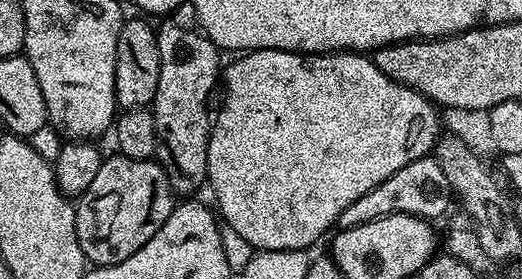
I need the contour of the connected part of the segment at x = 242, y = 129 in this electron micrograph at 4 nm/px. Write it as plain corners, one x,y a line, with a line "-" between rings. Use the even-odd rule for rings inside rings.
252,50
243,52
238,55
236,62
226,63
225,69
221,74
221,90
223,86
223,107
216,113
213,118
211,128
211,139
209,140
209,152
207,153
207,182
211,190
215,193
214,205
217,207
218,213
221,215
222,221
229,228
235,229
244,240
249,240
249,244
256,250
307,250
311,245
326,232
330,226
334,227
338,223
341,212
345,212
345,208
349,208
349,204
353,204
353,200
358,200
360,196
365,196
365,192
369,192
373,188
377,188
377,184
381,184
385,180
389,180
389,176
393,176
393,172
401,172
401,168
405,168
405,164
413,164
413,160
421,160
428,157
434,151
436,142
441,137
439,131
439,114
434,102
430,102
428,98
421,92
417,92
413,88
409,88
405,84
401,84
397,80
389,80
389,76
385,76
385,72
381,72
381,68
377,68
377,64
366,53
363,52
336,52
334,54
297,54
293,50

